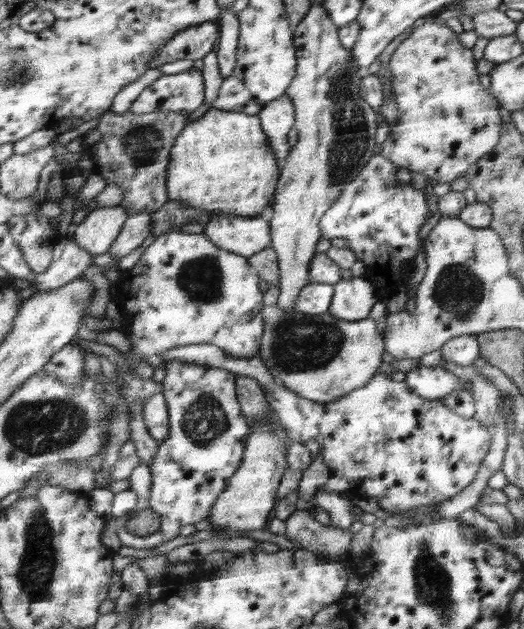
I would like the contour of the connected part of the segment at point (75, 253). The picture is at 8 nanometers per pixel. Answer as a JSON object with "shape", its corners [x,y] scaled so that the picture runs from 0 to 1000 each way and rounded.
{"shape":[[[141,378],[111,383],[101,391],[101,420],[61,447],[65,461],[92,464],[147,445],[176,421],[177,409],[179,404],[153,394]]]}

